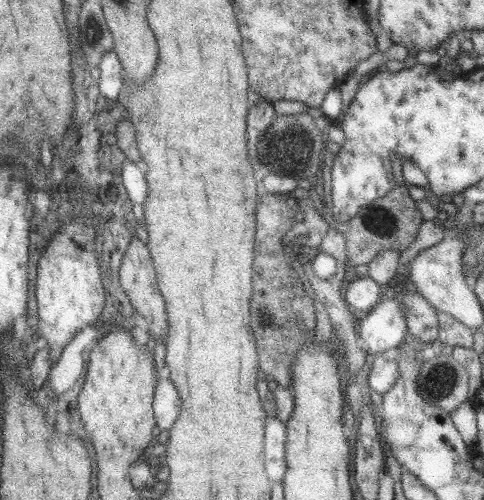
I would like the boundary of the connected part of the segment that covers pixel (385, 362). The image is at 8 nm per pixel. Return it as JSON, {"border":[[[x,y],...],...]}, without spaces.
{"border":[[[401,345],[373,358],[372,367],[367,375],[370,391],[383,395],[392,386],[398,374],[396,357],[400,353]]]}

